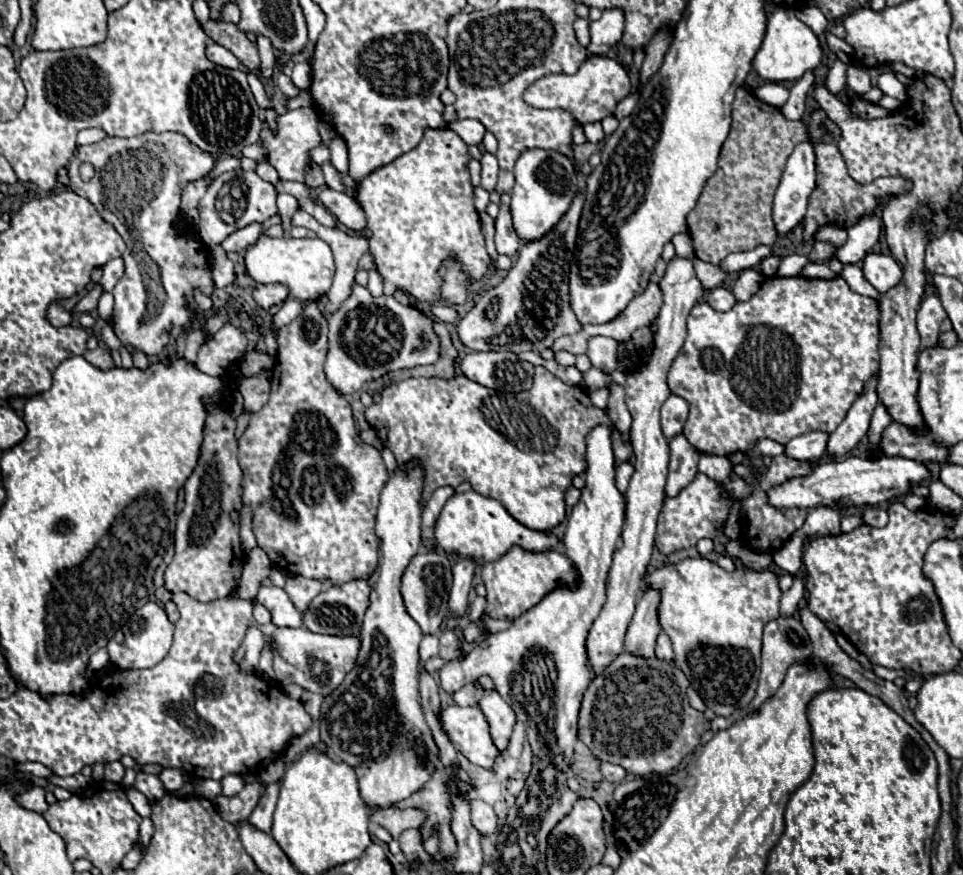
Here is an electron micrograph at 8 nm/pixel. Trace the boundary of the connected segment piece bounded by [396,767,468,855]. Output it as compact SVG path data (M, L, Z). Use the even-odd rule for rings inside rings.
M452 767L448 769L438 769L434 771L430 783L424 785L424 789L420 789L418 793L414 793L412 797L408 797L406 801L398 803L396 807L404 809L404 807L422 807L426 811L426 821L422 825L422 837L430 835L432 825L440 825L438 831L438 839L440 839L440 849L444 855L452 855L456 853L456 841L454 835L450 831L450 795L448 795L448 787L446 783L450 779L458 781L458 789L468 791L468 783L462 781L460 777L456 777L456 771Z

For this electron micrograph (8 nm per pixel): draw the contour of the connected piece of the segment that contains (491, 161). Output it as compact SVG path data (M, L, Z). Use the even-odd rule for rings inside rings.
M484 153L480 163L482 163L482 187L486 191L494 191L498 181L498 159L490 153Z

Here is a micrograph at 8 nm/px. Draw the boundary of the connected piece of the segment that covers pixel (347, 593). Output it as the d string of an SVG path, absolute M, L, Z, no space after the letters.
M354 579L344 585L326 585L324 591L320 591L308 605L308 609L302 613L304 627L308 627L314 633L328 633L328 635L358 635L362 629L364 611L368 607L368 583L364 579Z

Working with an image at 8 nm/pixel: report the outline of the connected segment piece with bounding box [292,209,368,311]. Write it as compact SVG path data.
M302 209L294 213L292 225L302 225L302 227L312 229L320 239L324 239L332 247L334 261L336 261L336 273L334 273L332 289L328 291L330 301L326 305L326 311L336 311L338 305L350 295L358 259L368 251L368 241L362 235L346 235L340 229L324 227L322 223L318 223L312 215L308 215Z

